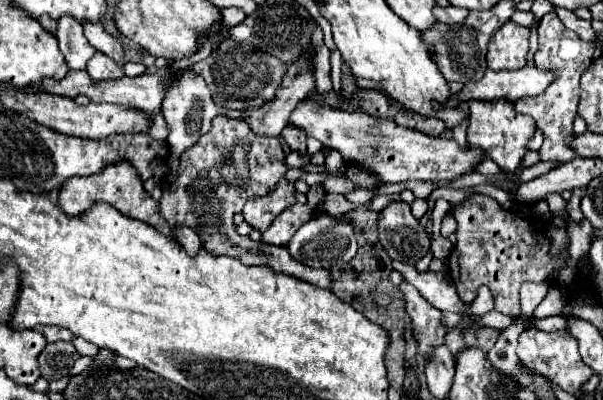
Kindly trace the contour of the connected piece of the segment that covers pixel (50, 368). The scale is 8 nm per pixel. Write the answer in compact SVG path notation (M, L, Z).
M69 341L49 343L39 355L41 377L47 381L55 381L69 375L73 363L75 363L75 347Z

